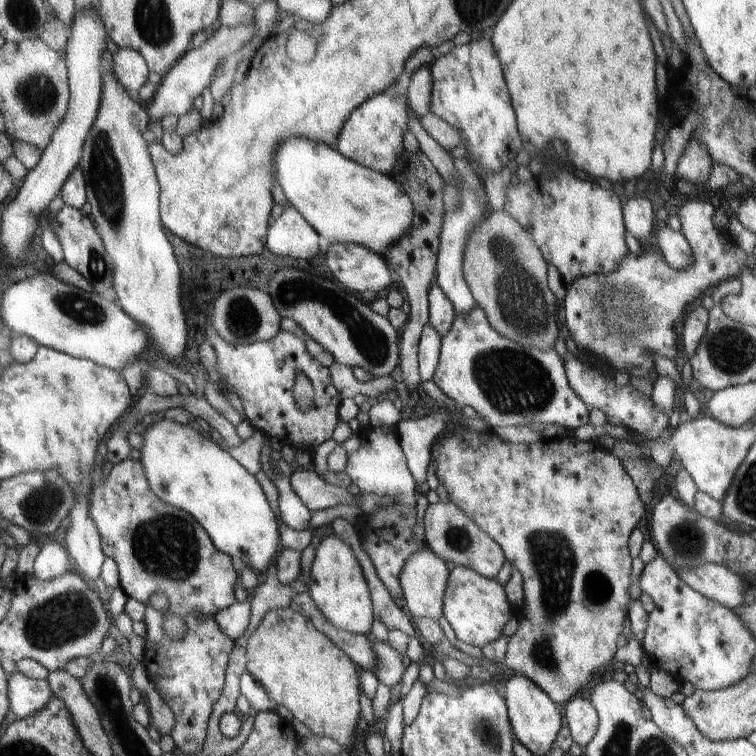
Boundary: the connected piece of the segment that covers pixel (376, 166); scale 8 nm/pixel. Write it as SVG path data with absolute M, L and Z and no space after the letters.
M403 91L382 92L360 104L346 120L337 149L345 158L369 170L388 175L405 154L403 135L407 128L408 102Z

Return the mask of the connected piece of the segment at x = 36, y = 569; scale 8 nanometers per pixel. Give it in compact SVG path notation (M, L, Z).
M46 542L33 565L33 575L40 580L62 576L69 567L75 567L68 552L56 542Z

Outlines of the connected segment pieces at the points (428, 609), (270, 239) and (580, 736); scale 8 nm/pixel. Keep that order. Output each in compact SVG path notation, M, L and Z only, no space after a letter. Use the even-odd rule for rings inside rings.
M427 545L426 550L414 552L406 560L406 564L402 566L402 572L398 576L400 588L402 588L402 600L406 602L406 611L416 619L430 618L438 621L443 616L443 597L448 584L448 576L450 576L450 572L446 562L442 558L438 558Z
M291 206L271 220L265 246L284 258L309 260L320 253L320 240L322 238Z
M586 694L574 696L572 700L561 707L564 708L563 711L565 711L565 707L564 719L566 718L568 730L570 730L573 741L583 749L592 741L597 732L599 726L598 714Z

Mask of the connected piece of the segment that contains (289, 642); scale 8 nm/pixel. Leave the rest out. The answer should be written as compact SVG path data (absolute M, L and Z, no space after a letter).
M280 608L273 609L268 612L262 622L250 638L248 638L248 644L246 644L246 659L247 662L247 672L250 672L250 676L268 692L268 696L276 702L277 705L282 705L286 707L297 718L310 732L316 734L320 737L327 737L334 742L338 742L343 748L351 742L355 742L356 739L356 724L358 720L362 719L360 714L360 683L359 676L357 674L356 665L354 662L338 647L335 646L324 634L321 634L313 625L312 622L307 618L302 616L302 614L294 612L293 609Z

